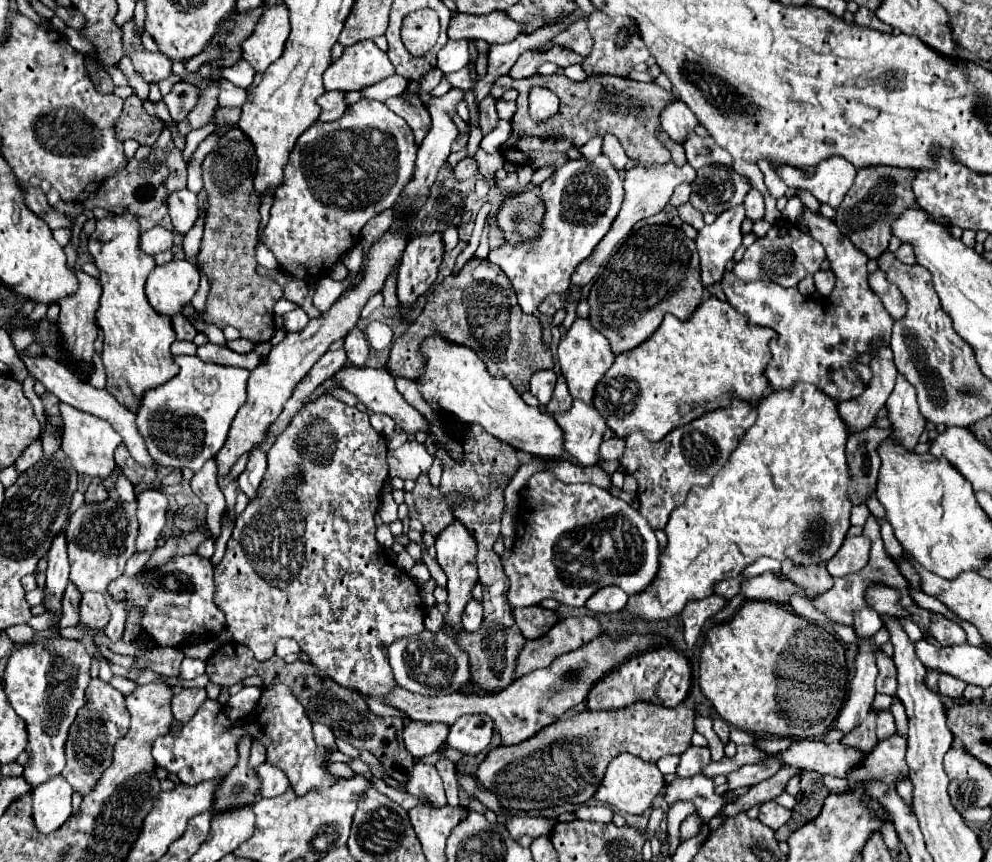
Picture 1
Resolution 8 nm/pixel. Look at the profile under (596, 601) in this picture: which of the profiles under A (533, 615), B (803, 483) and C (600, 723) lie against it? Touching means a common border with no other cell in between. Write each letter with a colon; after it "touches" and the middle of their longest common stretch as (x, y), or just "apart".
A: apart
B: touches (625, 604)
C: apart

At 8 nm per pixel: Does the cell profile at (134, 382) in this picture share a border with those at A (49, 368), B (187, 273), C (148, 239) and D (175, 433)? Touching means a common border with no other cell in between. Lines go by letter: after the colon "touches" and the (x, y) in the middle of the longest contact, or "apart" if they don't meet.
A: touches (118, 401)
B: touches (148, 299)
C: touches (142, 249)
D: touches (159, 384)

